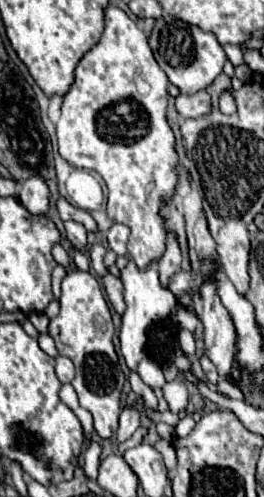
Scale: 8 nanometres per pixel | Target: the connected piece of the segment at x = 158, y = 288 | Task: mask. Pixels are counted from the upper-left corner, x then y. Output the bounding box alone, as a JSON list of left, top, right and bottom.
[120,259,176,371]

